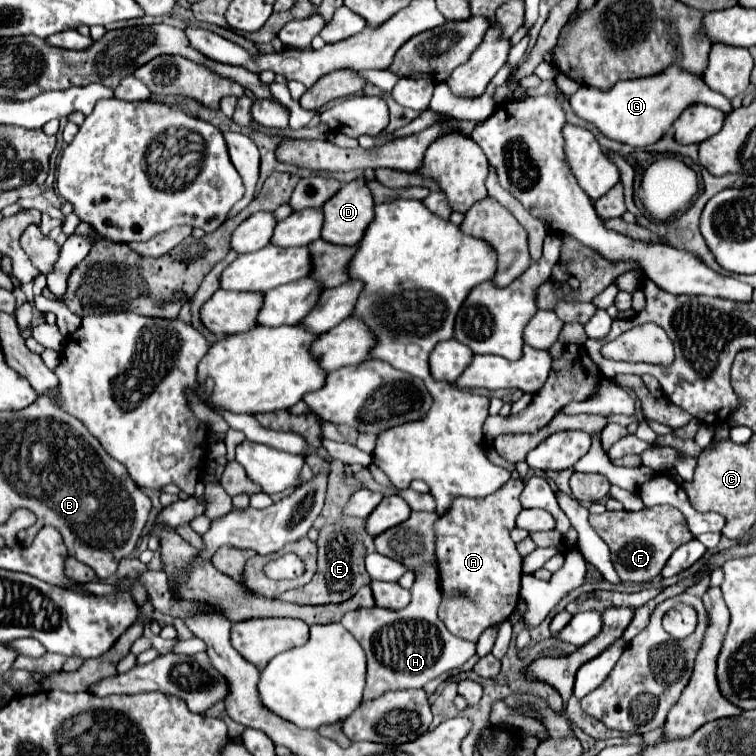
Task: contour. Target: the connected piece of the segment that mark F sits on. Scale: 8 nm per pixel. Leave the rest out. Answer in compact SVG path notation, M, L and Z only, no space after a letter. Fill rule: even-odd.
M671 505L645 507L637 513L633 511L605 511L601 515L589 515L591 527L597 535L609 545L611 561L623 583L647 583L655 579L667 563L667 555L671 555L683 543L689 543L693 535L689 535L689 527L685 525L685 517L679 509Z

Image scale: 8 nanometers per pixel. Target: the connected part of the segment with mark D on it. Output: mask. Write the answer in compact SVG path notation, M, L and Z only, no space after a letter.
M355 179L347 185L343 185L323 207L323 229L321 229L321 239L333 245L345 245L345 247L355 247L361 237L365 227L371 223L373 219L373 197L365 185L365 179Z

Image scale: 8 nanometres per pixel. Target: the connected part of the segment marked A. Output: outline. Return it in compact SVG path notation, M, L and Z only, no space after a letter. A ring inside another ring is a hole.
M509 479L497 493L487 497L459 497L435 523L439 581L445 593L439 605L439 619L453 635L465 641L477 643L487 627L507 621L517 607L523 559L509 533L515 527L515 517L523 509L519 503L521 491L523 479ZM457 589L465 593L465 599L457 599Z

